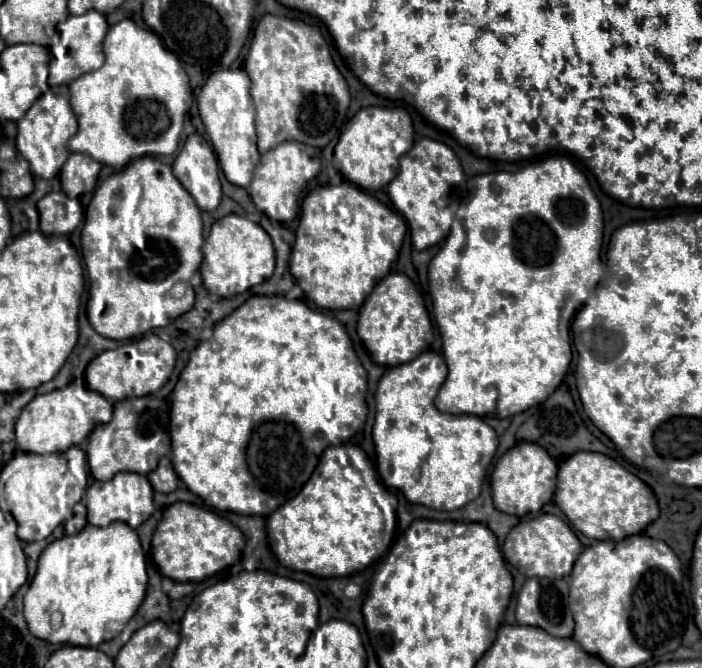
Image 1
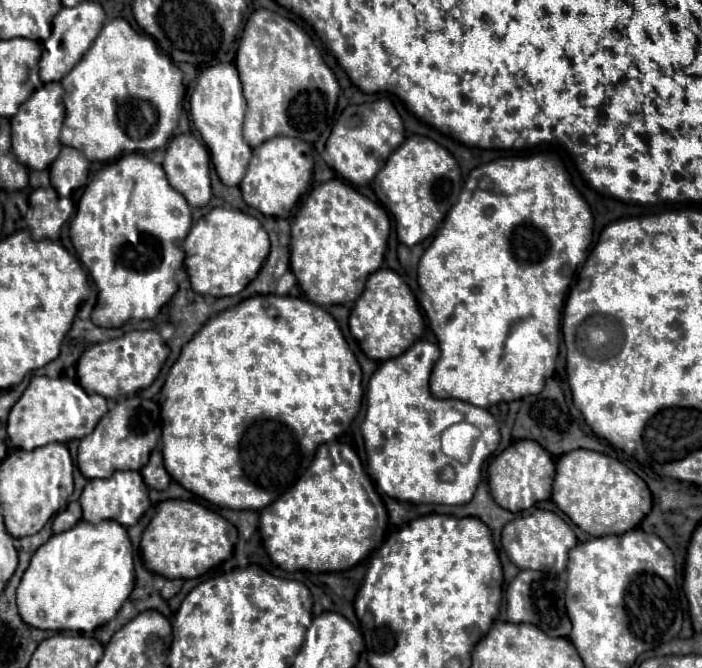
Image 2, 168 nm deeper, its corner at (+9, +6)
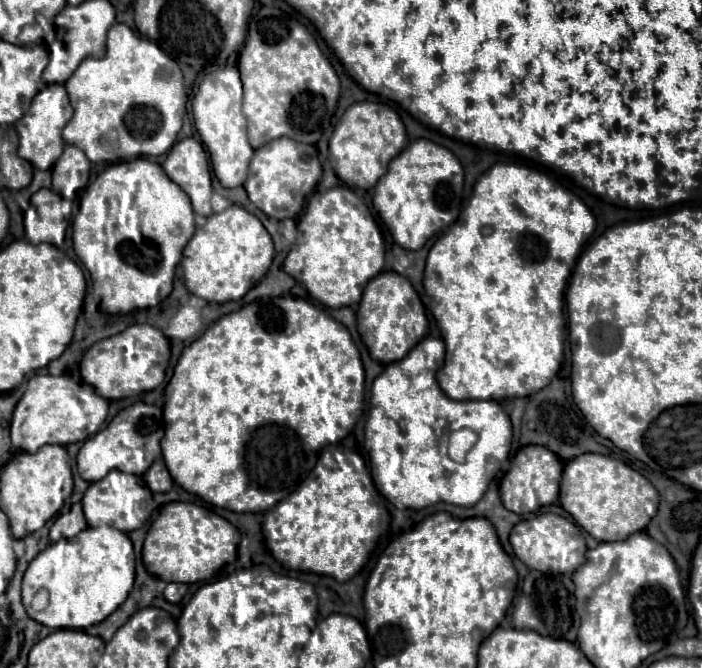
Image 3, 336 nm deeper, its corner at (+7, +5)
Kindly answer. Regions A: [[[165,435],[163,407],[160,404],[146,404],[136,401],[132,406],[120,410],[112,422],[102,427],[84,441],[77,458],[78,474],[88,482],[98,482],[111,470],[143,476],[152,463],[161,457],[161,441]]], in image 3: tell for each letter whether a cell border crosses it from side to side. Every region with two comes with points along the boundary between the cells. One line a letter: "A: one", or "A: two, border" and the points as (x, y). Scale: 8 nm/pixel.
A: one

